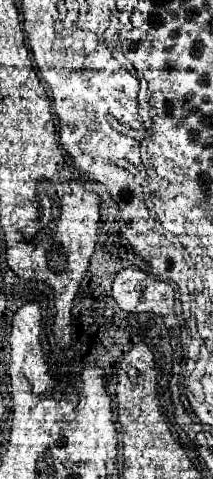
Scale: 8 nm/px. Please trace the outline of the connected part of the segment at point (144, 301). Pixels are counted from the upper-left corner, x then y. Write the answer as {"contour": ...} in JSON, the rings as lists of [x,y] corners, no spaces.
{"contour":[[[128,266],[116,274],[112,298],[124,312],[174,314],[174,290],[170,282],[156,280],[138,266]]]}

